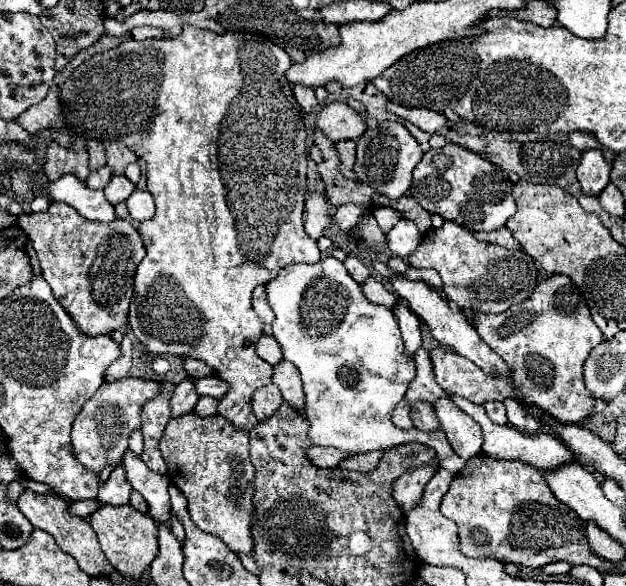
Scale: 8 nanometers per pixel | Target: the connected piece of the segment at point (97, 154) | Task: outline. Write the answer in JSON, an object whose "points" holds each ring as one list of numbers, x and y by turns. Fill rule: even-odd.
{"points":[[89,140,87,150,89,150,89,168,91,170,97,170,99,166,105,166,105,148,103,148,101,142]]}

